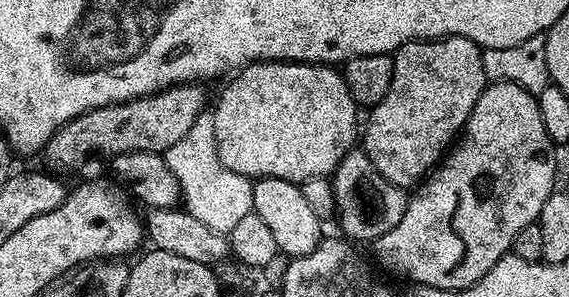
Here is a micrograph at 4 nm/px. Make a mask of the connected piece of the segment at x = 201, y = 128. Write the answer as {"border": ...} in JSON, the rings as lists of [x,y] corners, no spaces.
{"border":[[[212,112],[201,113],[200,117],[195,119],[191,131],[183,139],[179,139],[163,156],[175,177],[179,179],[184,208],[207,224],[207,227],[228,235],[244,215],[253,212],[252,180],[227,168],[218,157]]]}

